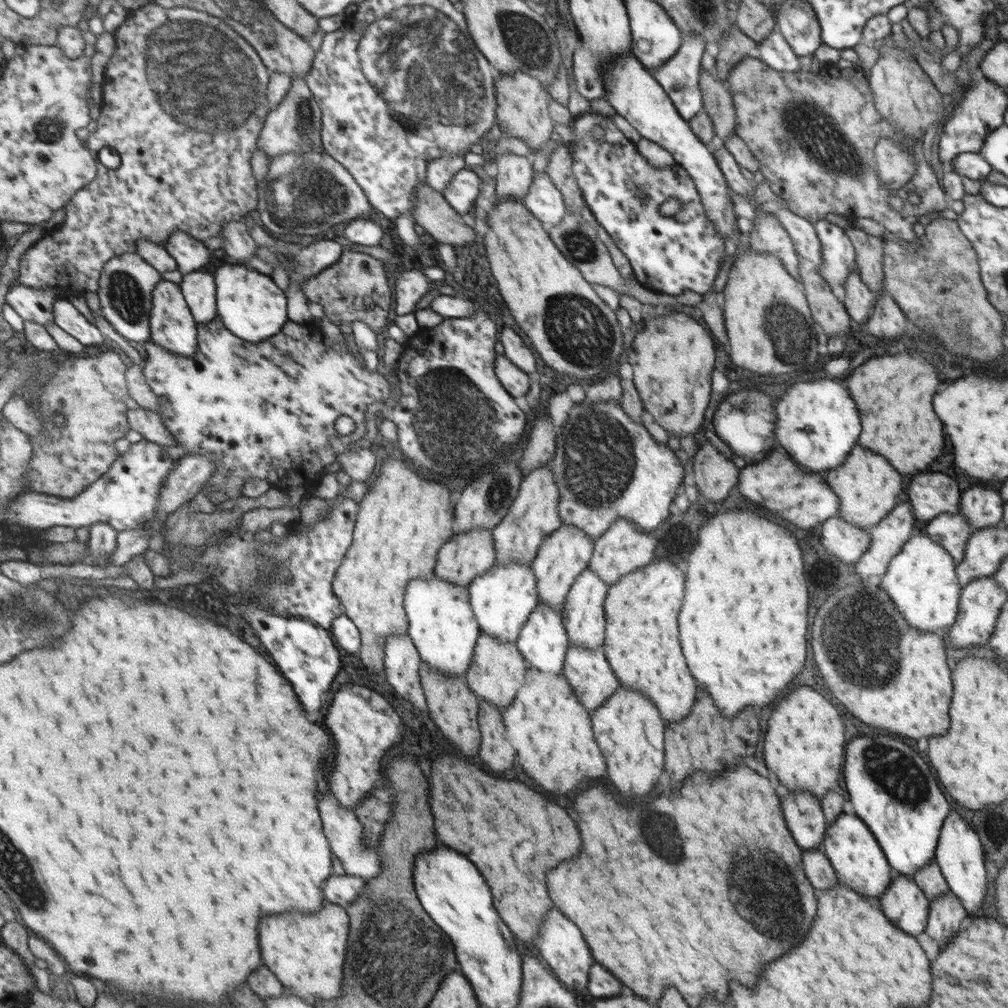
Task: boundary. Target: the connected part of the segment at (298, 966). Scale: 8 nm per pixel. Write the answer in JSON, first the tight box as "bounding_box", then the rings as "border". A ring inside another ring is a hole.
{"bounding_box":[259,900,350,1003],"border":[[[325,900],[322,910],[315,914],[287,912],[283,916],[267,916],[259,924],[259,940],[263,940],[263,960],[279,977],[287,988],[287,993],[301,997],[312,1003],[334,1001],[342,995],[342,982],[345,979],[347,948],[350,948],[350,913],[338,904]]]}

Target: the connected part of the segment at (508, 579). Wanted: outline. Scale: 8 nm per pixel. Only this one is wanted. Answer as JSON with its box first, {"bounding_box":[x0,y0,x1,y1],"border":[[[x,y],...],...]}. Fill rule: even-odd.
{"bounding_box":[469,561,539,643],"border":[[[495,561],[486,574],[469,582],[470,605],[481,632],[501,642],[513,643],[533,608],[539,603],[537,581],[530,563],[499,563]]]}

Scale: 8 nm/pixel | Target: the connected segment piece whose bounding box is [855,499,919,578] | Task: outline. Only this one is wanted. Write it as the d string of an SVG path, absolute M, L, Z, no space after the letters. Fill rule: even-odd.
M907 500L900 501L887 518L882 518L868 529L870 543L867 550L856 560L855 572L865 576L881 576L892 556L900 552L903 543L919 528L912 506Z

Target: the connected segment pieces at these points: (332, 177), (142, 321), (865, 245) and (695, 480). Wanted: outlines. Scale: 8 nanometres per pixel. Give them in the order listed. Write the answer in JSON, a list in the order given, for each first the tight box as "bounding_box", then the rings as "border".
[{"bounding_box":[258,149,376,236],"border":[[[311,149],[306,153],[283,153],[275,160],[270,161],[270,172],[265,181],[259,183],[260,201],[258,204],[258,212],[262,224],[271,232],[277,232],[279,236],[287,236],[297,232],[300,236],[307,234],[315,236],[324,234],[328,229],[332,229],[335,224],[343,221],[351,221],[352,218],[374,219],[376,209],[370,203],[369,196],[365,189],[355,180],[353,173],[346,165],[335,160],[331,153],[325,149],[318,151]]]},{"bounding_box":[97,252,161,344],"border":[[[126,252],[125,255],[114,256],[106,264],[100,280],[97,293],[101,314],[113,325],[119,335],[129,341],[139,344],[150,341],[153,293],[160,283],[161,272],[151,266],[138,252]]]},{"bounding_box":[846,227,883,296],"border":[[[856,227],[846,228],[847,236],[854,243],[856,252],[856,270],[861,282],[879,296],[883,292],[882,283],[882,242],[883,238],[866,234]]]},{"bounding_box":[690,441,739,502],"border":[[[705,441],[692,456],[690,482],[699,494],[710,502],[723,500],[735,489],[739,469],[725,458],[709,441]]]}]

